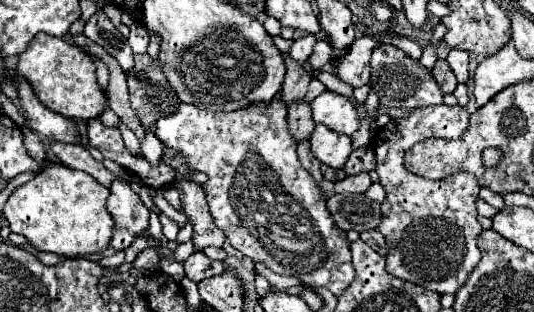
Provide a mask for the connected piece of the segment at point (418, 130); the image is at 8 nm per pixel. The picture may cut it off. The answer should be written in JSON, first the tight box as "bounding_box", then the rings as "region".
{"bounding_box":[373,105,483,293],"region":[[[431,105],[411,109],[407,117],[391,117],[385,127],[379,129],[373,151],[377,157],[377,175],[387,193],[381,203],[383,215],[377,231],[387,241],[387,265],[385,271],[403,281],[417,283],[437,293],[455,293],[477,267],[481,251],[477,247],[477,235],[483,231],[477,221],[475,201],[479,197],[479,183],[469,173],[457,173],[443,181],[421,179],[403,167],[403,155],[409,147],[430,136],[458,139],[469,127],[469,113],[455,105]]]}

